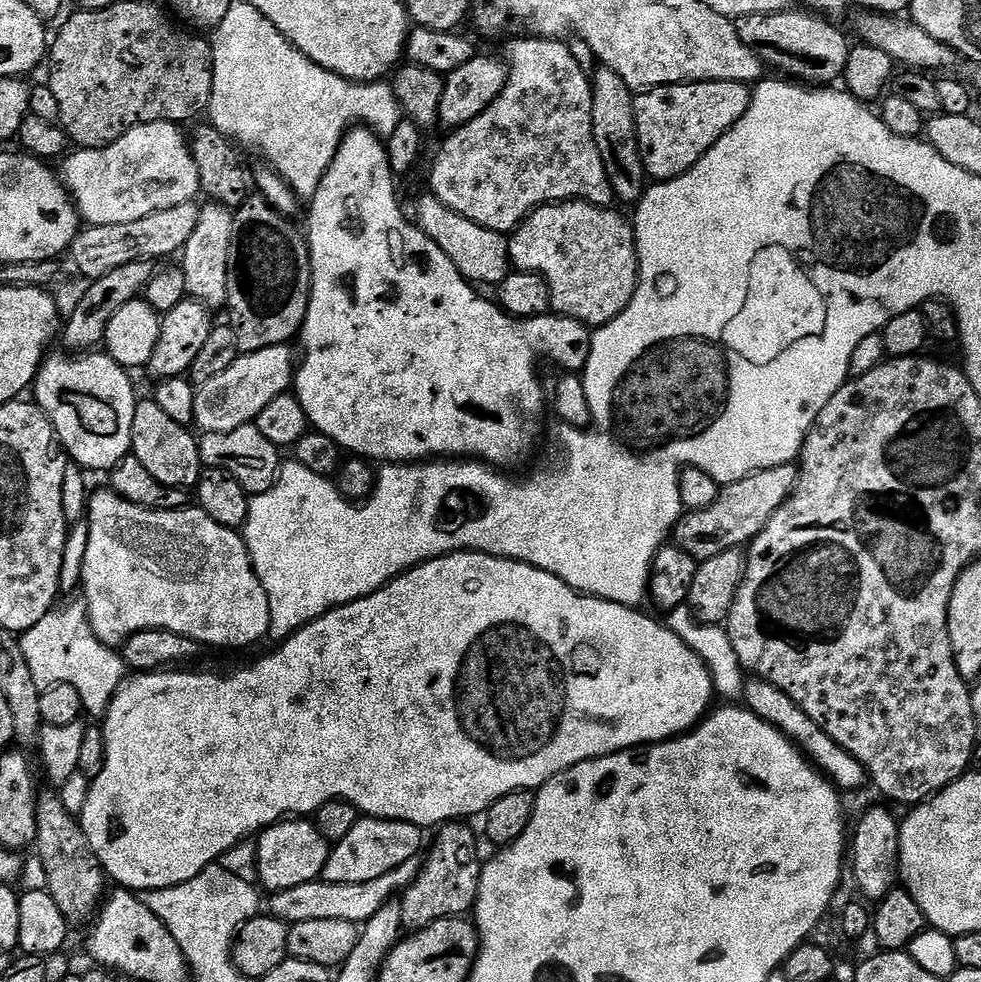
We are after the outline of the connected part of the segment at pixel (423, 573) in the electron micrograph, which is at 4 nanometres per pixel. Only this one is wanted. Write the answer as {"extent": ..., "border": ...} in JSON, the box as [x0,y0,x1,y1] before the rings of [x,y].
{"extent":[79,552,714,894],"border":[[[451,552],[449,556],[439,556],[437,560],[427,560],[425,564],[418,564],[408,572],[396,577],[395,580],[378,589],[374,594],[366,598],[358,598],[349,604],[338,606],[326,614],[319,616],[314,622],[302,626],[279,645],[277,652],[261,658],[257,664],[249,668],[236,668],[233,672],[180,672],[184,670],[161,670],[159,672],[145,672],[133,675],[127,682],[121,684],[109,704],[108,712],[102,719],[104,729],[104,745],[106,746],[106,758],[102,766],[102,774],[91,777],[88,786],[88,797],[82,815],[79,817],[80,827],[84,829],[90,846],[96,851],[98,862],[104,868],[109,881],[117,880],[119,887],[124,890],[131,890],[137,894],[149,892],[150,890],[162,890],[170,886],[178,886],[182,882],[190,882],[190,878],[198,878],[202,870],[217,863],[221,856],[228,853],[231,848],[245,843],[249,838],[276,824],[280,820],[289,818],[308,818],[315,814],[326,802],[331,800],[345,800],[353,804],[355,808],[365,817],[374,820],[397,820],[398,822],[410,822],[414,826],[425,830],[439,829],[442,824],[453,822],[464,822],[467,816],[483,817],[484,813],[498,798],[506,798],[506,794],[515,792],[532,792],[539,790],[550,778],[570,770],[570,766],[578,766],[578,762],[597,760],[600,756],[612,756],[616,752],[627,752],[639,749],[649,744],[659,744],[661,740],[670,740],[677,736],[683,736],[692,731],[713,707],[714,689],[712,687],[712,676],[698,654],[678,638],[671,628],[643,616],[640,610],[627,604],[615,604],[609,600],[600,600],[597,596],[585,596],[573,590],[566,582],[562,582],[554,574],[546,574],[546,570],[535,568],[529,564],[523,564],[517,560],[504,560],[501,556],[487,556],[484,552]]]}

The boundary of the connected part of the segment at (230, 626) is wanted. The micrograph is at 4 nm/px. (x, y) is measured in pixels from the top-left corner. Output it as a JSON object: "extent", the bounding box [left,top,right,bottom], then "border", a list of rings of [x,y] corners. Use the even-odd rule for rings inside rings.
{"extent":[82,490,270,648],"border":[[[111,490],[93,491],[89,495],[86,521],[89,542],[82,597],[88,604],[93,632],[104,644],[116,646],[137,632],[148,632],[152,628],[161,628],[212,648],[248,648],[268,636],[270,602],[252,568],[244,537],[237,529],[214,522],[199,506],[163,512],[138,506]]]}

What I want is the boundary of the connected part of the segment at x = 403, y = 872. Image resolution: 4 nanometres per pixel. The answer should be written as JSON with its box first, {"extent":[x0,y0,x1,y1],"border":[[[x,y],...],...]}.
{"extent":[266,856,421,926],"border":[[[415,856],[410,858],[410,862],[402,862],[402,866],[390,870],[390,874],[382,874],[382,878],[373,878],[371,882],[326,882],[323,878],[311,880],[302,886],[294,886],[291,890],[275,893],[269,904],[267,901],[266,908],[271,915],[277,916],[289,926],[298,922],[311,922],[313,918],[363,926],[367,920],[374,918],[374,914],[378,914],[378,910],[382,910],[412,885],[420,873],[421,865],[421,857]]]}

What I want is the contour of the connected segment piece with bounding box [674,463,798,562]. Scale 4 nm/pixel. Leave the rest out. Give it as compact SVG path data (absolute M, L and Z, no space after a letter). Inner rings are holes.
M790 463L774 466L770 470L755 472L738 482L723 485L718 498L714 498L714 502L710 502L710 506L706 506L706 510L698 510L697 512L685 511L684 515L681 516L674 529L676 547L686 550L686 554L690 554L699 562L714 558L714 554L722 554L731 548L740 548L751 544L752 539L766 526L766 522L770 522L770 518L774 518L774 514L790 498L790 494L796 489L797 475L797 465Z

